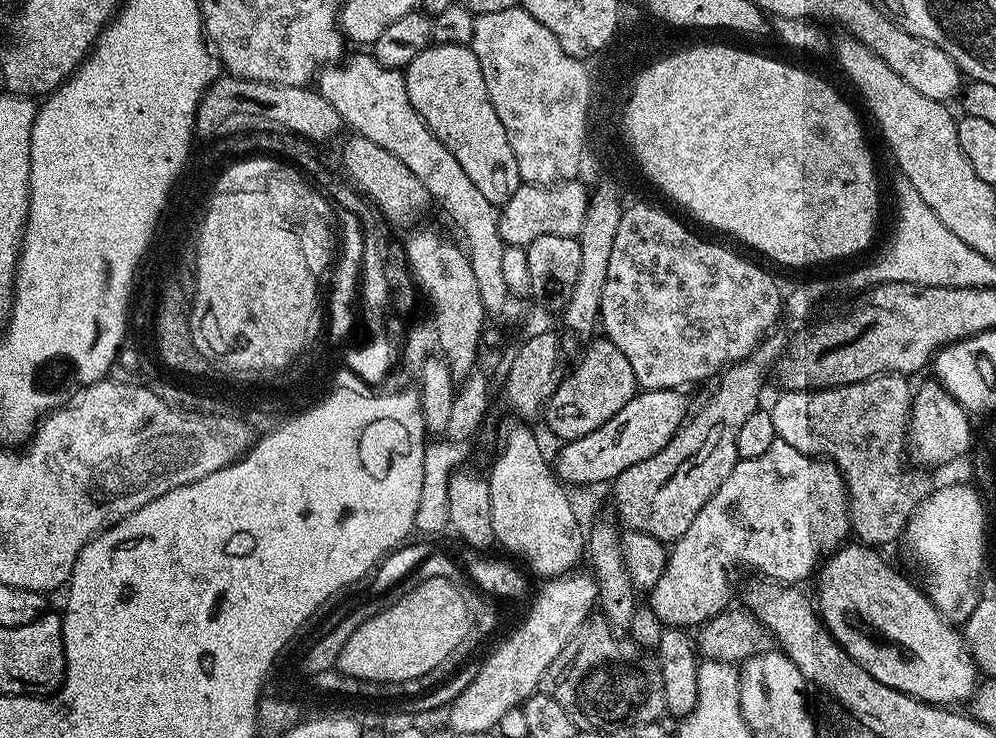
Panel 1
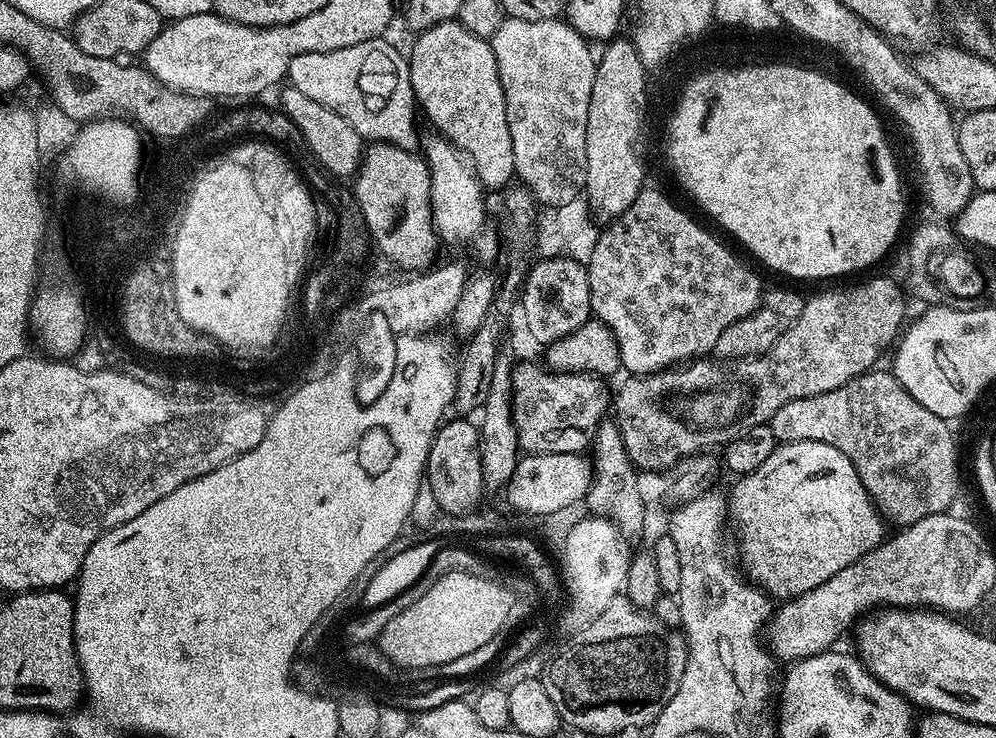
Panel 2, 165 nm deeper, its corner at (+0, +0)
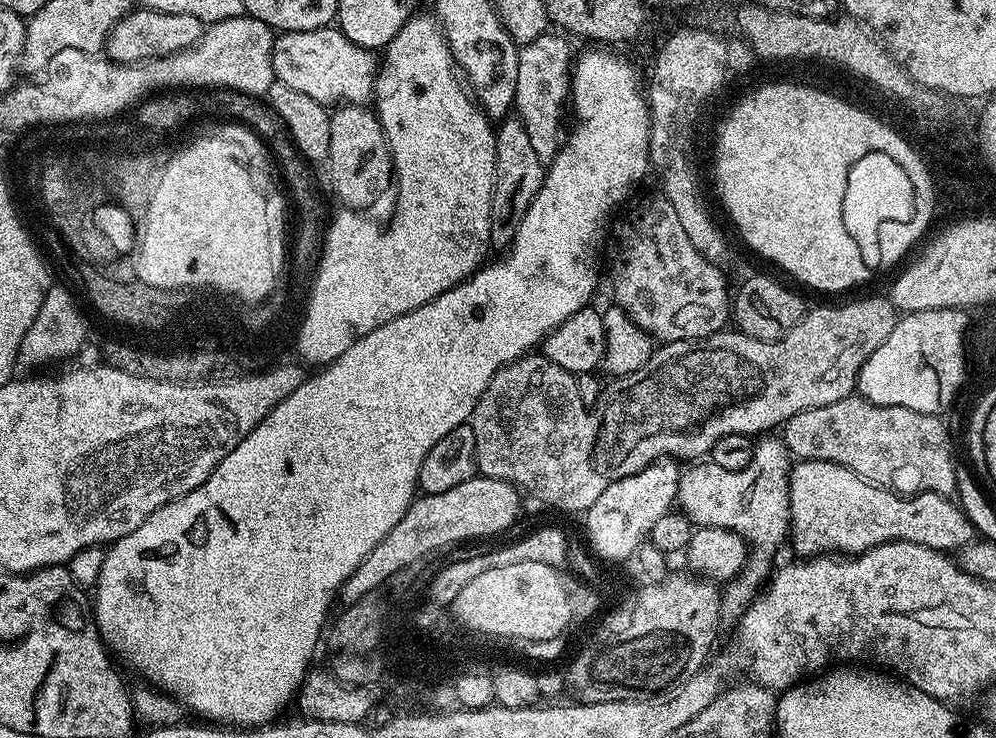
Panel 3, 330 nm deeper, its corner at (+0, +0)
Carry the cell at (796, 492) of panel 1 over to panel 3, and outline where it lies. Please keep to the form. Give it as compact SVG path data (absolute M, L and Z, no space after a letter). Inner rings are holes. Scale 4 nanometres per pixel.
M801 460L791 465L788 473L788 507L790 519L790 544L797 557L811 558L825 554L843 554L857 556L859 552L870 550L874 546L889 544L895 540L914 542L939 552L955 553L977 539L976 528L971 524L959 503L947 496L933 492L900 494L891 488L880 488L869 480L854 474L845 464L835 464L825 460Z

